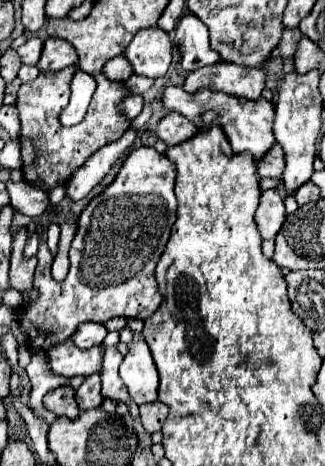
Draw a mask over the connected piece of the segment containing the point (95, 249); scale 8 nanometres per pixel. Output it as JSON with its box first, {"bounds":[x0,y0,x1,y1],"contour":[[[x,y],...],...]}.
{"bounds":[20,148,178,348],"contour":[[[134,148],[126,156],[116,180],[98,198],[94,198],[80,216],[80,224],[70,246],[70,272],[64,282],[52,280],[52,254],[46,246],[46,240],[40,240],[40,248],[36,254],[38,266],[34,274],[34,288],[40,292],[40,298],[20,310],[20,322],[24,332],[28,334],[28,344],[32,348],[54,348],[56,344],[68,340],[82,322],[106,322],[116,316],[146,320],[160,308],[162,294],[158,292],[154,270],[176,222],[178,202],[174,196],[174,178],[174,164],[164,154],[158,154],[156,148]]]}

